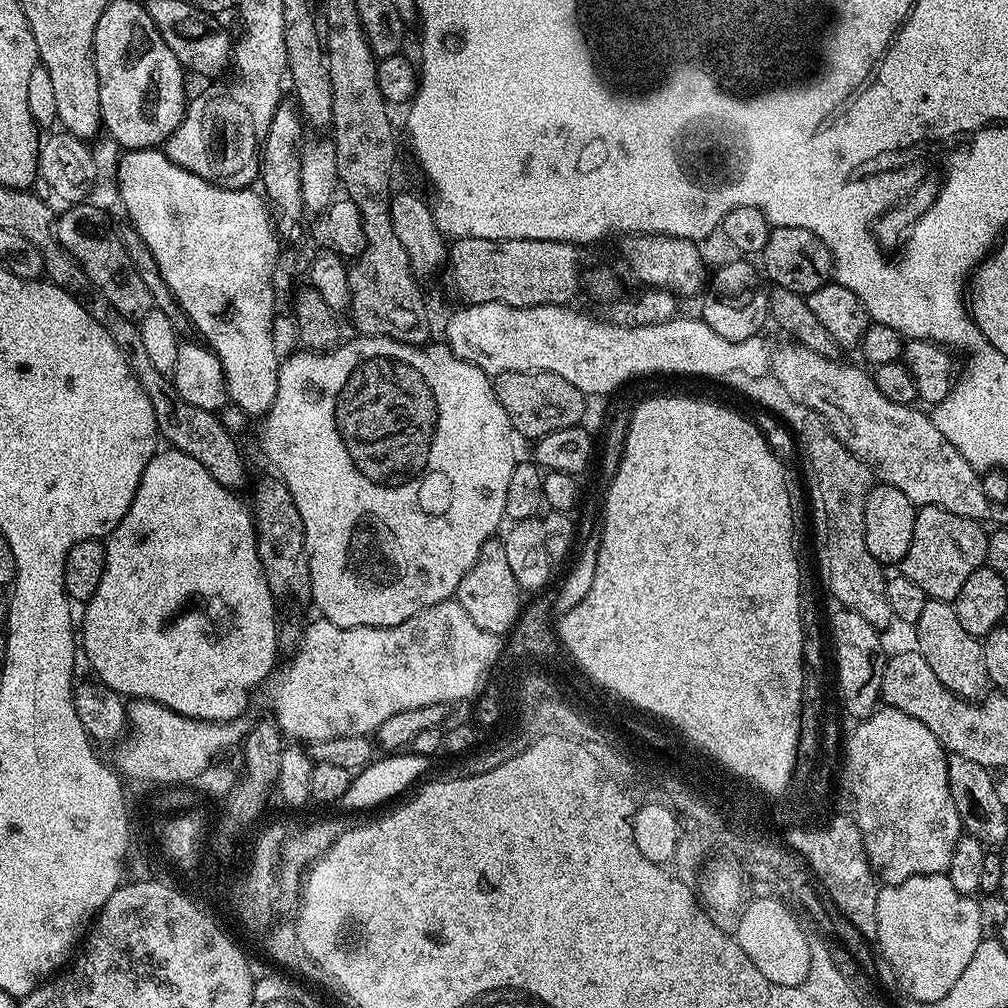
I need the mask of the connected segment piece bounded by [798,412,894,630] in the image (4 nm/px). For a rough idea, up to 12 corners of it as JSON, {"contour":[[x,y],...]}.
{"contour":[[817,412],[798,432],[816,564],[840,608],[883,630],[866,550],[872,471]]}

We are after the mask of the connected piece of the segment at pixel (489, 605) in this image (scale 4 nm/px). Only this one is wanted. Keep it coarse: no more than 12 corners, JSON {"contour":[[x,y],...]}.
{"contour":[[503,539],[482,546],[454,598],[482,630],[508,634],[522,590]]}

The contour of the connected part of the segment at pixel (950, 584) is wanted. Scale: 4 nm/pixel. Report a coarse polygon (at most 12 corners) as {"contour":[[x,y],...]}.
{"contour":[[917,507],[902,575],[955,601],[985,567],[989,533],[970,517]]}

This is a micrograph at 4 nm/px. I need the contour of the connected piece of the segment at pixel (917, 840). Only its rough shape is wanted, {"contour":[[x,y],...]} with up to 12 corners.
{"contour":[[877,707],[848,736],[884,884],[947,873],[962,829],[948,757]]}

